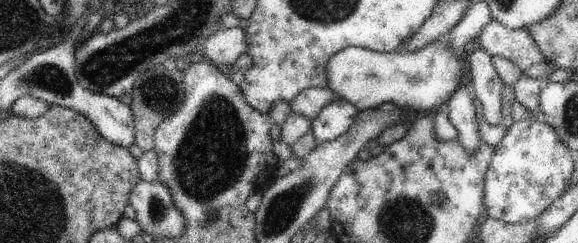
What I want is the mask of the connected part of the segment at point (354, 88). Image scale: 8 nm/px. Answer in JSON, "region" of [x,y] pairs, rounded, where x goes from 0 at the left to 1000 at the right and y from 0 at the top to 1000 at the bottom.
{"region":[[[760,160],[728,206],[690,222],[689,214],[649,214],[637,198],[606,189],[580,218],[566,251],[564,362],[576,374],[588,403],[607,424],[619,457],[649,453],[664,428],[685,428],[687,444],[706,449],[713,473],[725,473],[747,457],[747,440],[772,420],[773,407],[808,329],[806,230],[791,230],[777,185],[761,177]]]}

